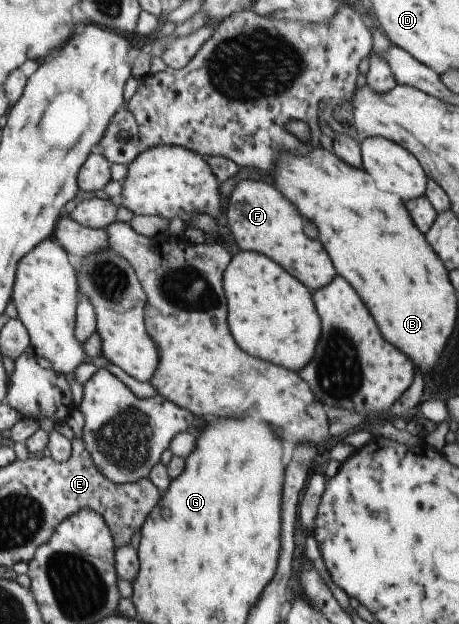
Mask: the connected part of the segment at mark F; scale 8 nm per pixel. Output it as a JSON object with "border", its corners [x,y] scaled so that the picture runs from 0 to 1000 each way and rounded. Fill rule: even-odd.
{"border":[[[545,287],[521,292],[490,324],[477,354],[501,369],[523,402],[553,402],[582,410],[617,433],[638,439],[660,458],[673,458],[673,465],[712,458],[730,442],[704,394],[660,375],[656,346],[647,343],[643,330],[577,292]]]}

